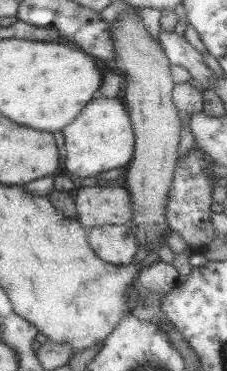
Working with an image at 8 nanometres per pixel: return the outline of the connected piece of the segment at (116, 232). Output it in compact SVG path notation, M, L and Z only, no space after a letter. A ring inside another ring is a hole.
M129 224L93 227L87 240L100 260L115 266L129 265L137 254L137 240Z

